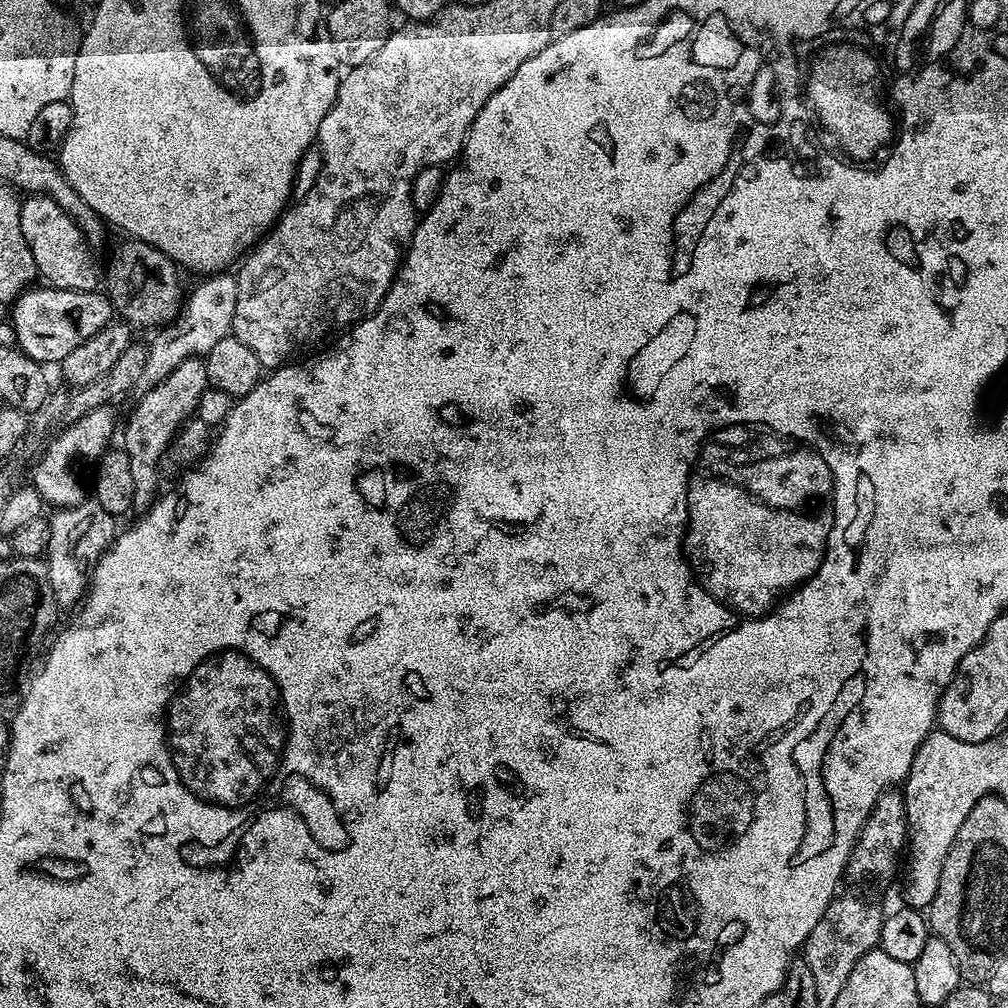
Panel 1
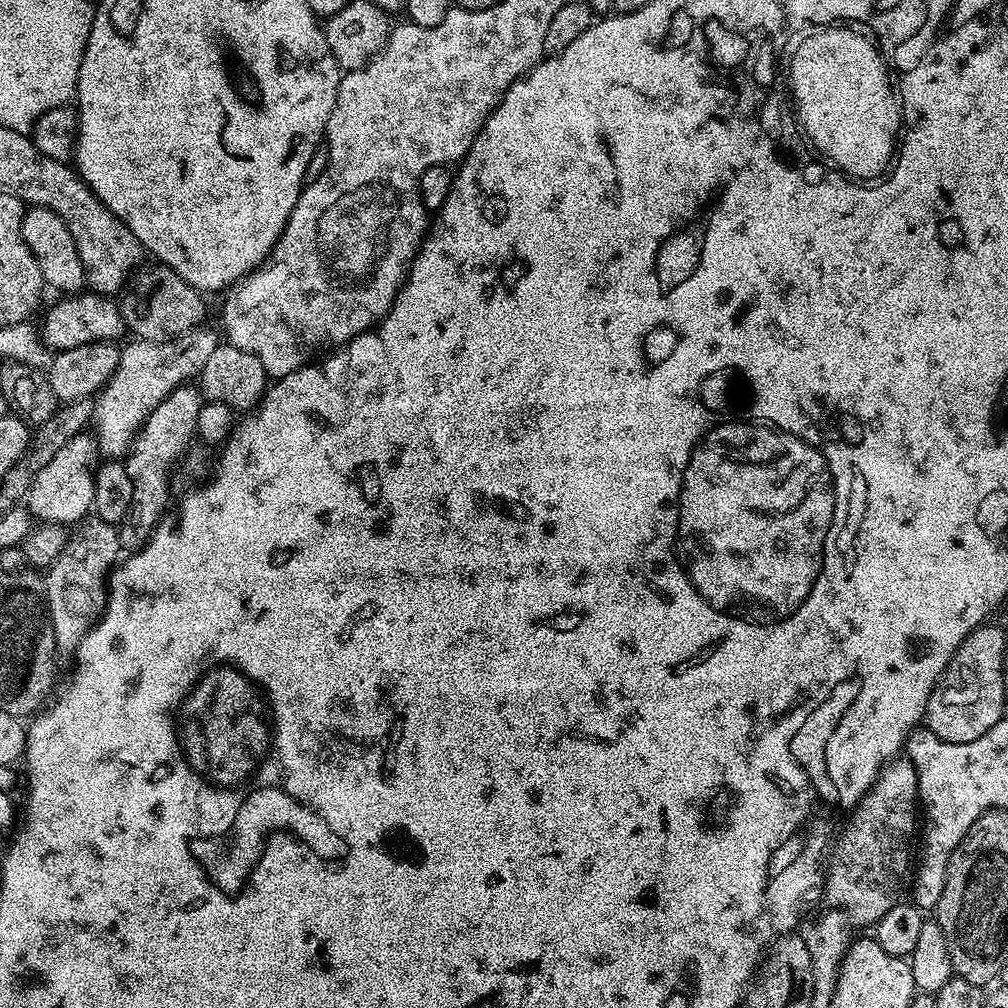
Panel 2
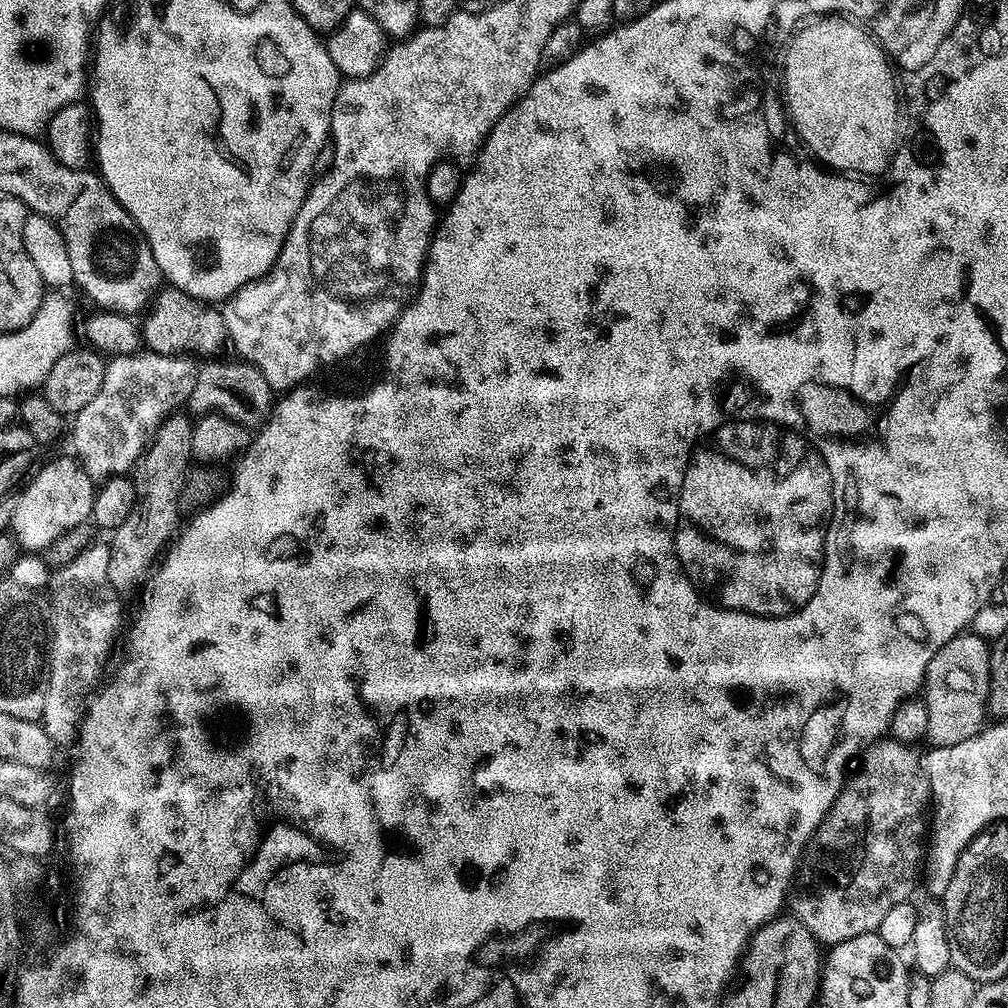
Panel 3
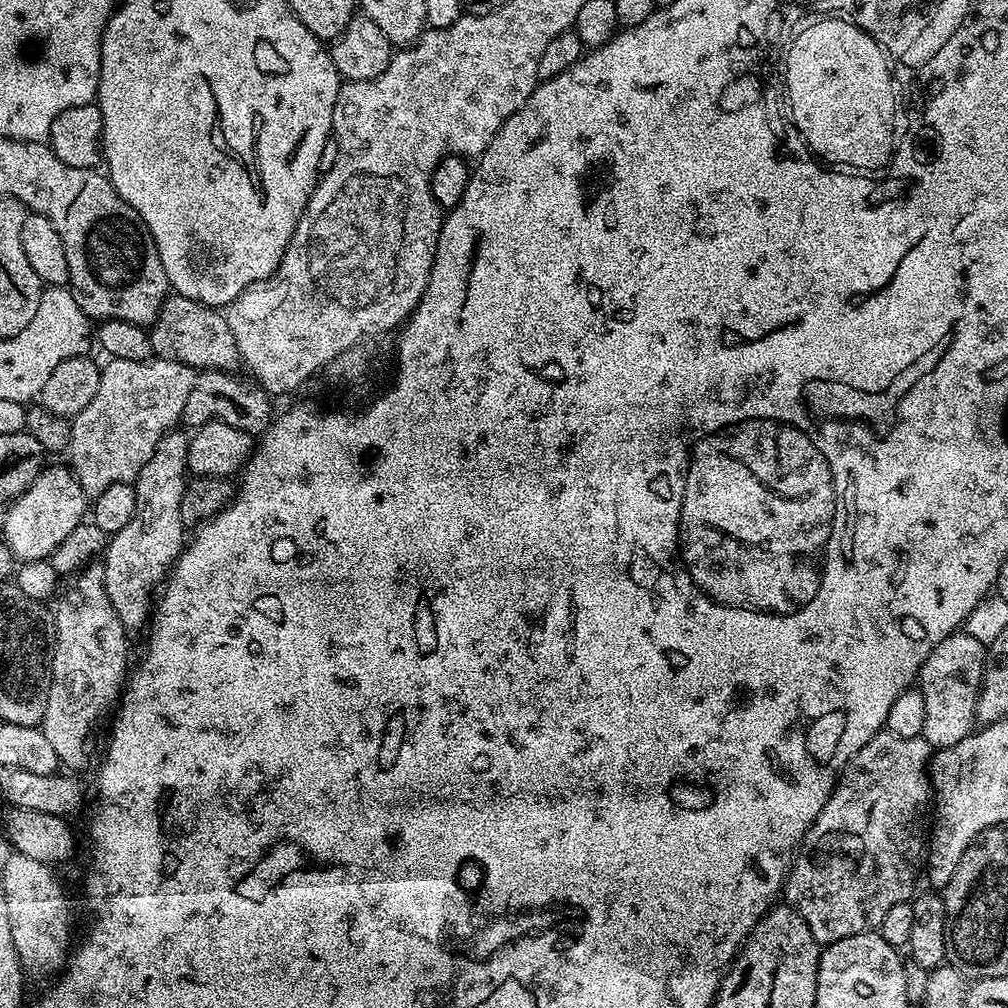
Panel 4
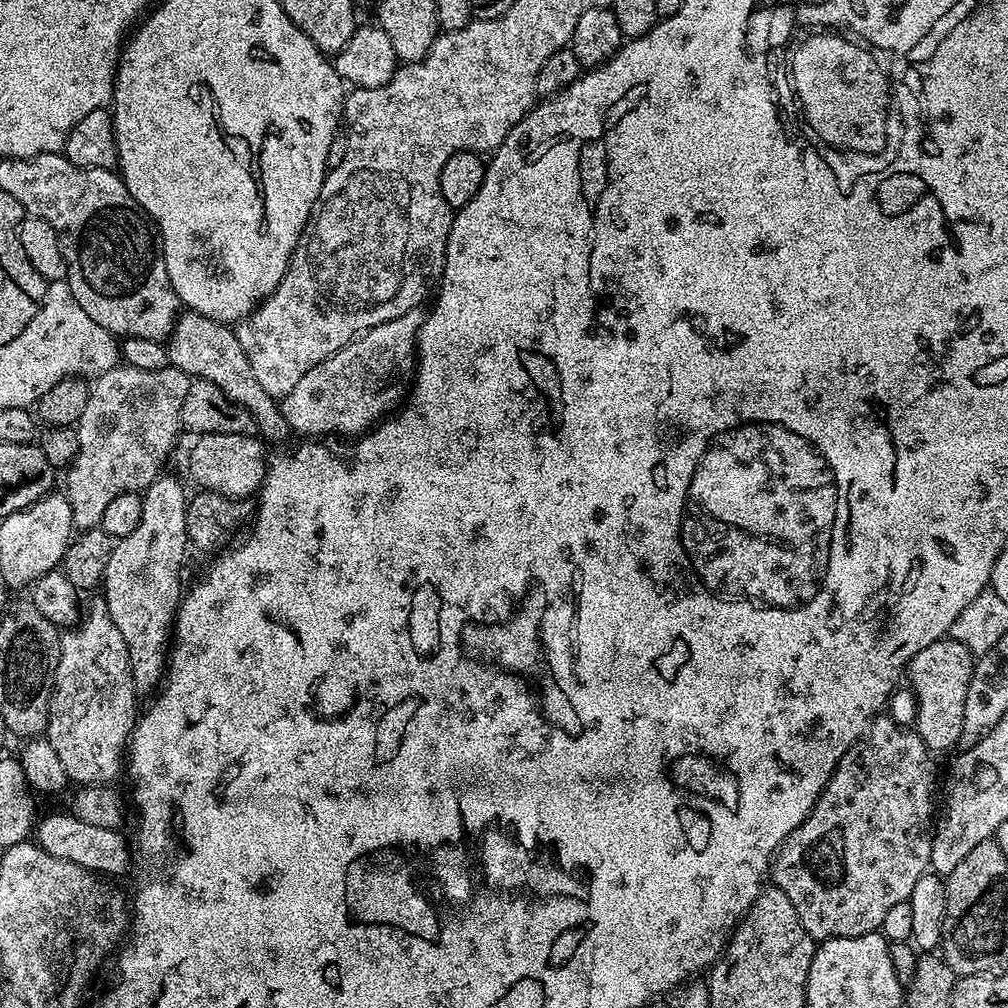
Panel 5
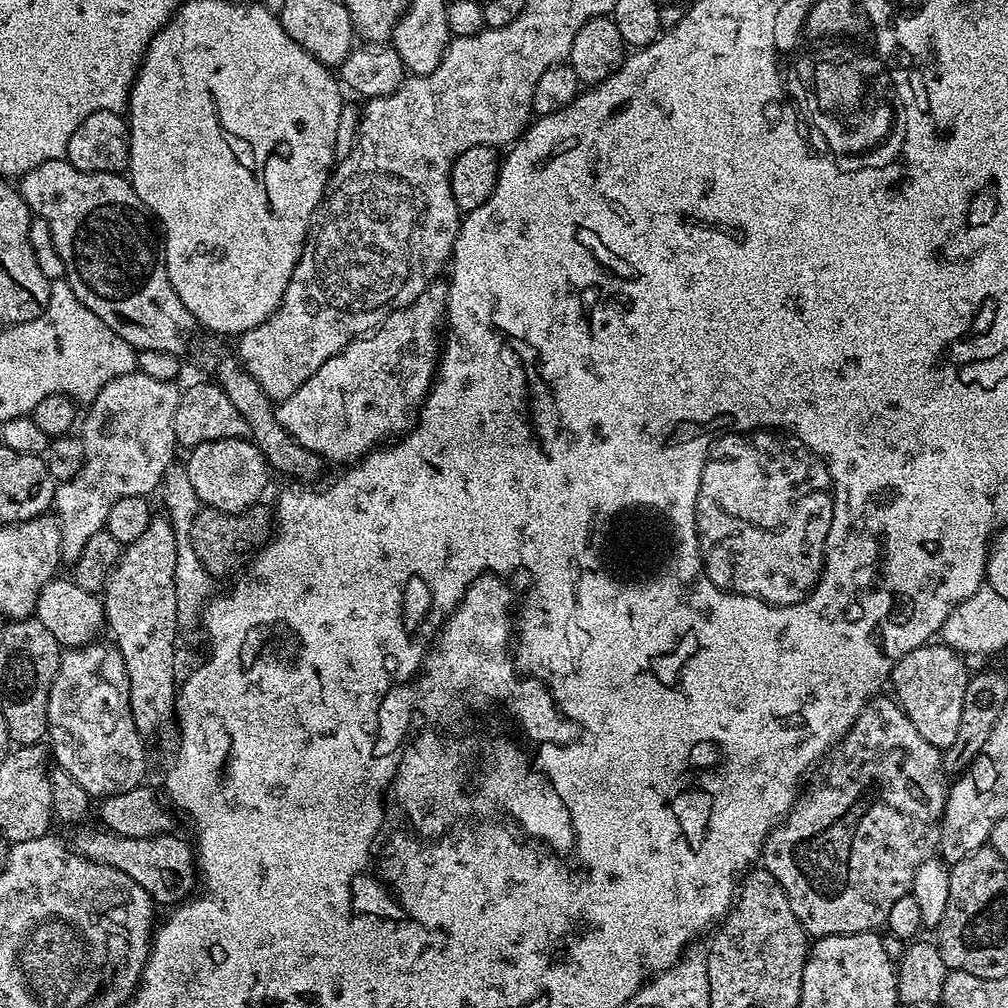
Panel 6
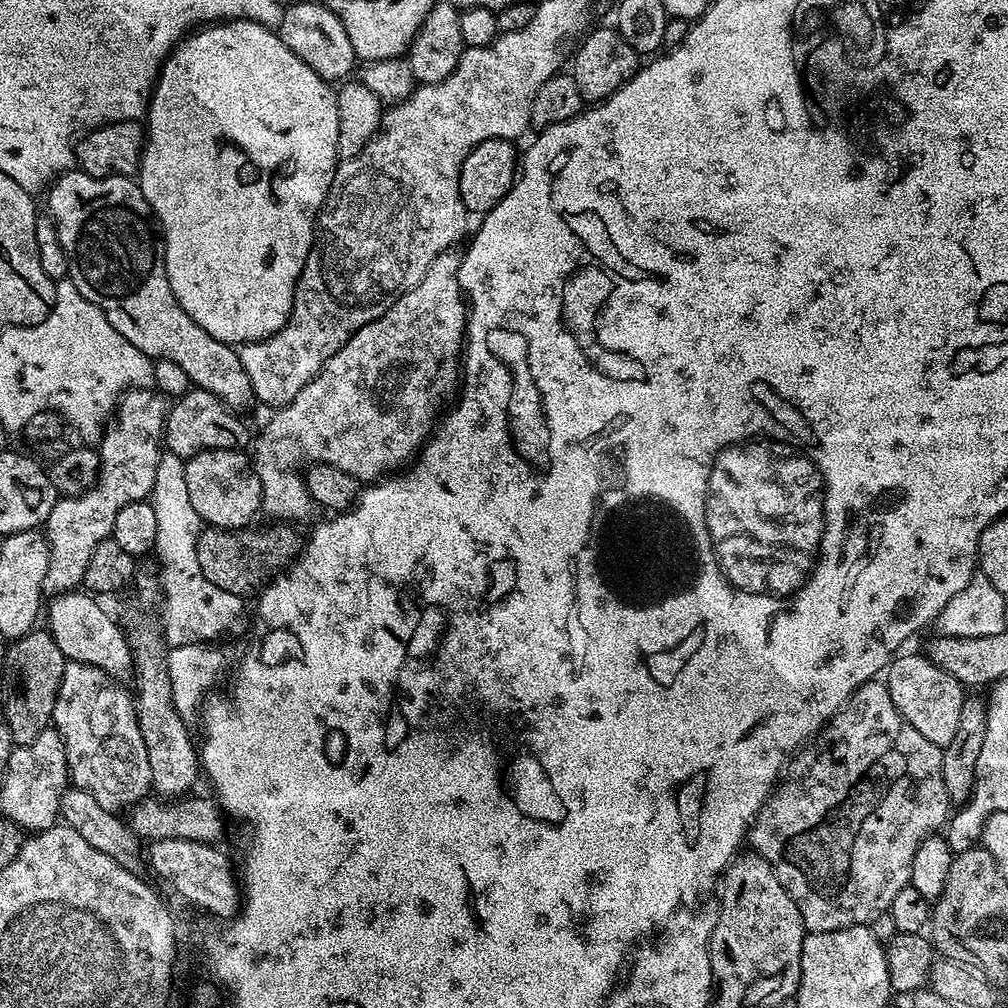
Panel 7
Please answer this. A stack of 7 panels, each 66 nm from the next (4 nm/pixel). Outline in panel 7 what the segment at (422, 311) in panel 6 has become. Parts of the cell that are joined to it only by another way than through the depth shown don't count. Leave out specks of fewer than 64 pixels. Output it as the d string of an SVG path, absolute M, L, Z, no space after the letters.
M449 250L438 254L438 258L434 258L434 262L430 262L430 266L426 270L426 278L422 278L422 282L418 282L418 286L414 286L406 294L395 297L392 305L386 310L386 314L382 314L374 322L359 328L324 363L320 373L306 386L302 386L302 390L298 394L298 398L294 398L294 402L290 402L284 408L275 409L269 415L272 417L269 418L268 425L264 428L264 436L258 437L257 440L255 437L254 440L254 448L256 444L254 467L258 478L261 479L263 515L272 516L268 518L271 518L273 521L297 522L296 520L304 520L311 514L312 508L314 509L314 501L312 495L308 493L308 487L304 485L304 478L301 472L301 469L305 466L329 464L330 466L337 467L338 470L345 471L348 475L352 475L359 482L376 482L381 478L387 477L389 474L395 473L397 470L403 469L417 455L418 450L424 447L428 437L433 435L434 429L441 419L442 409L453 399L454 393L457 391L458 385L462 380L462 349L466 344L466 329L470 319L470 308L466 303L466 293L460 288L461 259L461 253L459 251L456 252L456 250Z

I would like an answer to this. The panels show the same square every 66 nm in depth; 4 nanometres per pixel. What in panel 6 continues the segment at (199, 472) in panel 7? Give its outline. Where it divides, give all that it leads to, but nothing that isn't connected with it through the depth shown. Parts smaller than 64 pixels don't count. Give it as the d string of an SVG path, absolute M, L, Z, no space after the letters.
M219 439L200 443L191 449L185 468L195 493L205 507L230 514L241 514L259 503L268 486L270 465L256 444L249 439Z

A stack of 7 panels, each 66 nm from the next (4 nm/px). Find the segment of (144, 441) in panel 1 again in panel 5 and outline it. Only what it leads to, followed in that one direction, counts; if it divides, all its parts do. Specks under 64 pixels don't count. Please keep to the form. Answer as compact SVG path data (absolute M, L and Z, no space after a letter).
M161 474L152 485L144 489L142 518L132 533L126 534L126 538L113 543L110 562L106 562L106 574L102 581L103 602L108 608L114 626L118 626L118 630L122 634L122 642L126 642L132 671L132 685L140 694L155 693L166 675L166 665L170 659L170 641L174 636L176 611L179 610L182 599L180 571L183 570L184 559L190 552L186 532L189 497L186 493L184 494L183 486L174 477L168 475Z

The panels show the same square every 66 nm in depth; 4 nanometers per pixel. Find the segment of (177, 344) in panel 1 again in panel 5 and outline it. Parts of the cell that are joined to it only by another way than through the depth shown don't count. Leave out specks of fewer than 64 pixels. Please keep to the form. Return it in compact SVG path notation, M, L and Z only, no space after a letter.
M117 366L106 370L101 376L95 377L94 383L90 388L90 395L86 402L86 410L82 410L82 418L74 425L78 434L78 454L68 465L66 475L68 475L68 489L66 495L70 502L70 510L72 511L72 522L77 529L87 530L99 525L102 514L106 514L106 506L110 506L110 501L118 498L118 494L126 494L127 492L143 493L144 489L154 483L156 479L165 471L164 463L168 460L168 455L172 452L172 447L176 444L176 435L182 432L180 423L180 415L182 414L182 401L186 399L186 394L190 391L193 377L187 376L182 370L174 367L163 368L162 370L138 370L127 366Z

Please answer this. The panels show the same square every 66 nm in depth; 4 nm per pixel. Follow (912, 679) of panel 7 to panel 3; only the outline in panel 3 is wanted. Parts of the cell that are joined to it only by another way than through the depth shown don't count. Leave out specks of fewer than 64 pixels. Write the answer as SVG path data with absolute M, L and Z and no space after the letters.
M965 630L956 636L946 646L942 646L930 660L930 666L924 675L924 687L922 689L922 699L926 706L928 715L927 739L932 739L931 743L935 747L954 746L958 742L966 742L966 738L974 738L979 734L981 728L985 727L986 719L989 715L988 695L990 694L990 651L989 641L983 640L971 630Z

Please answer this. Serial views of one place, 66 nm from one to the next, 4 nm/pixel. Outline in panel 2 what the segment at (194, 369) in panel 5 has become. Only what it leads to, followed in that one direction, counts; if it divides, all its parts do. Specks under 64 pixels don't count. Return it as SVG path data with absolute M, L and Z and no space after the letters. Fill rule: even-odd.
M157 263L155 267L148 269L145 267L139 273L141 276L137 275L131 281L130 287L119 297L120 313L127 331L133 332L131 335L137 340L149 340L150 342L175 340L177 336L183 336L189 328L205 323L205 297L197 288L190 286L190 282L174 274L174 270L170 270L164 264ZM144 292L152 293L144 300Z

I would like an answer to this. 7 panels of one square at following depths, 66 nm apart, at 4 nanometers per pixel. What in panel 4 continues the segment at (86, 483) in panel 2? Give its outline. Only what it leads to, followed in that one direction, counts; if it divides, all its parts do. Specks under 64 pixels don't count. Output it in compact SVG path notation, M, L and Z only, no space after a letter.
M45 467L31 487L7 505L4 514L6 526L2 530L3 543L8 545L17 561L47 560L59 544L69 537L70 530L85 523L89 508L89 497L84 495L71 467Z

